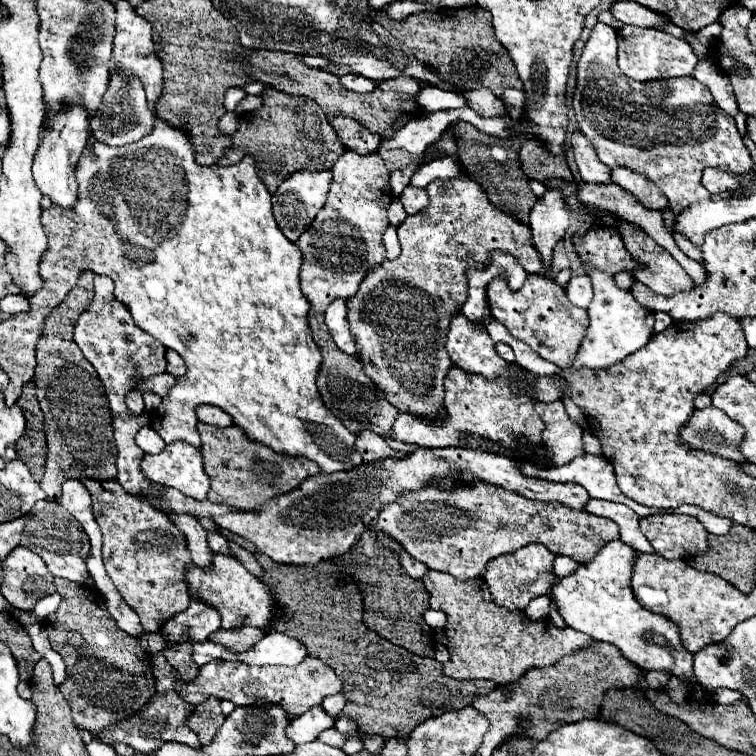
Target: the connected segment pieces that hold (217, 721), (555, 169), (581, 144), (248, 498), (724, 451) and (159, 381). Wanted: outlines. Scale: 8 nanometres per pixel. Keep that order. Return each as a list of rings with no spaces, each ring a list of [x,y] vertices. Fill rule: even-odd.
[[[206,699],[204,703],[196,705],[186,719],[186,725],[198,735],[202,743],[212,743],[212,737],[222,727],[222,723],[224,715],[220,711],[218,699]]]
[[[522,141],[520,147],[520,167],[528,179],[546,183],[548,179],[562,179],[562,181],[572,181],[572,171],[564,159],[564,155],[554,157],[544,151],[538,143],[528,143]]]
[[[574,131],[572,133],[570,145],[572,145],[574,161],[578,165],[578,171],[580,171],[580,177],[582,179],[588,179],[588,183],[592,183],[592,181],[608,183],[608,181],[612,181],[610,179],[610,167],[606,167],[598,159],[594,145],[584,137],[582,131]]]
[[[198,423],[198,433],[202,439],[200,451],[204,457],[204,471],[210,477],[208,499],[212,503],[226,503],[236,509],[256,509],[272,495],[288,493],[298,487],[306,477],[316,475],[318,467],[310,459],[304,457],[286,457],[274,453],[268,447],[260,447],[260,443],[248,443],[244,433],[238,427],[214,427]]]
[[[712,405],[702,411],[696,409],[684,429],[684,441],[692,447],[724,455],[738,463],[746,463],[746,457],[740,451],[742,439],[744,427]]]
[[[162,373],[162,375],[154,375],[152,379],[146,379],[144,383],[138,383],[136,389],[140,389],[140,391],[152,391],[152,393],[156,393],[156,395],[163,398],[170,391],[170,387],[174,383],[176,383],[176,377],[170,377],[170,375]]]

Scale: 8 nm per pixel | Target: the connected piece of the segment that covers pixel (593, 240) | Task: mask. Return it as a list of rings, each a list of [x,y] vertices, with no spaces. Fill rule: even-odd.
[[[596,227],[596,231],[582,231],[576,235],[574,245],[582,263],[592,263],[610,275],[620,271],[634,271],[640,267],[640,261],[630,255],[616,229]]]

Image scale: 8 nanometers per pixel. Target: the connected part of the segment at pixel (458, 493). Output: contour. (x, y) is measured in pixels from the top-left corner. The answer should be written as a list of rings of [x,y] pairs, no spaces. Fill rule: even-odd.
[[[490,483],[456,487],[454,491],[434,487],[404,491],[394,503],[382,507],[374,525],[384,527],[404,551],[428,569],[450,573],[456,579],[482,577],[490,559],[528,543],[542,543],[556,555],[568,555],[578,563],[586,563],[606,543],[620,539],[620,529],[612,519],[576,511],[556,501],[532,501]]]

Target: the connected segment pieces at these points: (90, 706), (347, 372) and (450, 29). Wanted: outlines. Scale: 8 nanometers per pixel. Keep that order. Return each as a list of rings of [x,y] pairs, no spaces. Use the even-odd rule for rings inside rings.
[[[98,593],[86,597],[84,601],[82,601],[82,597],[64,597],[60,607],[44,619],[42,627],[48,633],[52,649],[56,653],[60,653],[62,659],[66,661],[68,679],[60,687],[60,691],[72,707],[72,719],[78,729],[96,733],[100,727],[106,727],[112,721],[116,723],[120,719],[132,717],[154,695],[154,673],[152,673],[150,655],[140,647],[138,637],[130,637],[116,627],[116,621],[110,619],[104,599]]]
[[[310,313],[310,327],[312,327],[314,339],[322,351],[322,357],[324,357],[320,375],[318,375],[318,389],[320,389],[324,403],[328,405],[328,409],[342,421],[342,425],[350,433],[360,433],[360,431],[368,429],[378,435],[388,435],[396,421],[398,409],[392,407],[386,401],[384,393],[372,383],[372,379],[368,379],[364,375],[360,359],[346,355],[344,351],[340,351],[336,347],[336,343],[332,341],[332,335],[324,323],[324,313]]]
[[[462,7],[462,9],[440,9],[436,13],[416,13],[400,21],[390,19],[386,9],[374,11],[374,21],[390,31],[396,39],[406,43],[416,59],[434,67],[444,79],[458,85],[460,89],[480,89],[488,87],[494,95],[502,95],[504,89],[522,89],[516,75],[516,67],[508,51],[496,41],[492,29],[492,15],[482,7]]]

